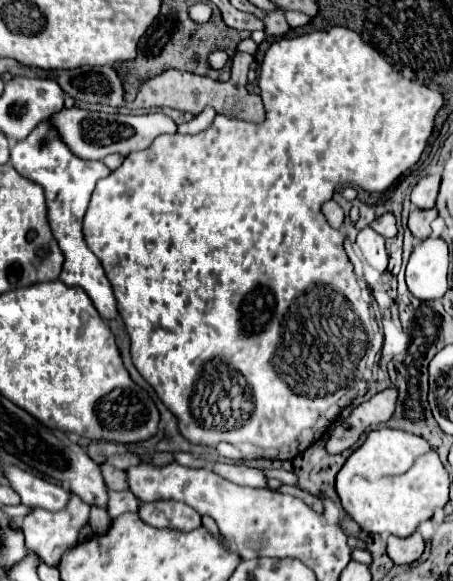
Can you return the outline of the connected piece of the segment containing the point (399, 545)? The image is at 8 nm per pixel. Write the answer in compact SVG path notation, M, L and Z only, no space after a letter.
M416 531L410 537L388 537L388 555L396 565L414 563L424 551L424 539Z

